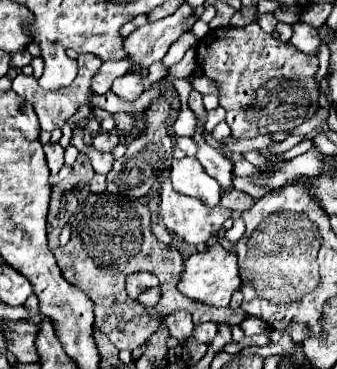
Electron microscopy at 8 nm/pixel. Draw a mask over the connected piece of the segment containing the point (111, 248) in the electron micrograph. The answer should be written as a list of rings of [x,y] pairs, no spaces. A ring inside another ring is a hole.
[[[100,193],[94,201],[86,201],[74,217],[72,239],[68,241],[68,245],[58,247],[54,255],[62,277],[70,285],[82,289],[92,299],[96,329],[100,329],[118,349],[134,351],[159,328],[172,311],[178,309],[190,311],[194,323],[216,321],[238,325],[246,317],[242,309],[214,309],[184,297],[176,289],[180,273],[184,269],[182,255],[176,249],[166,249],[158,239],[154,239],[150,231],[150,211],[146,203],[138,199],[124,199],[118,195]],[[140,269],[156,275],[160,279],[160,285],[164,285],[162,301],[158,301],[156,309],[142,309],[138,300],[134,301],[126,295],[124,277]]]

